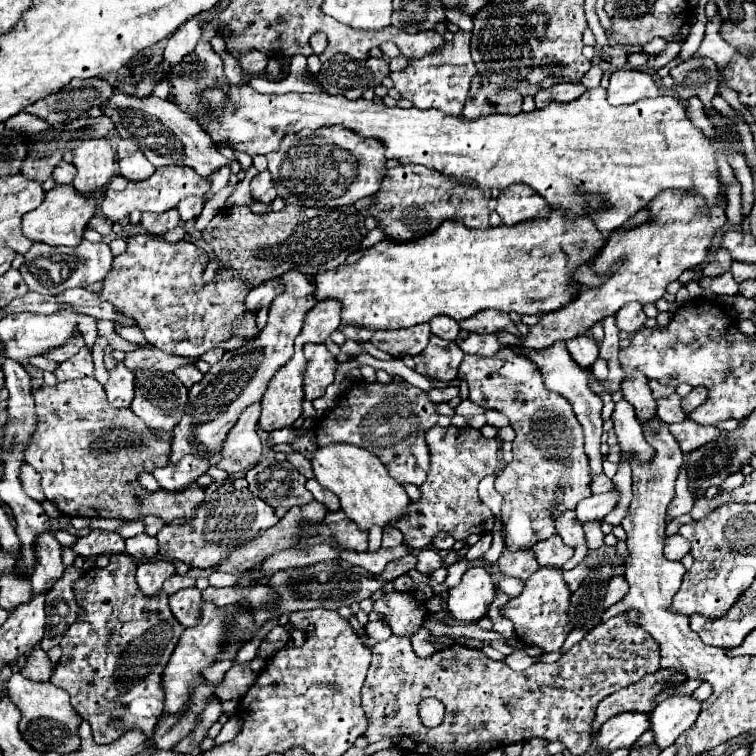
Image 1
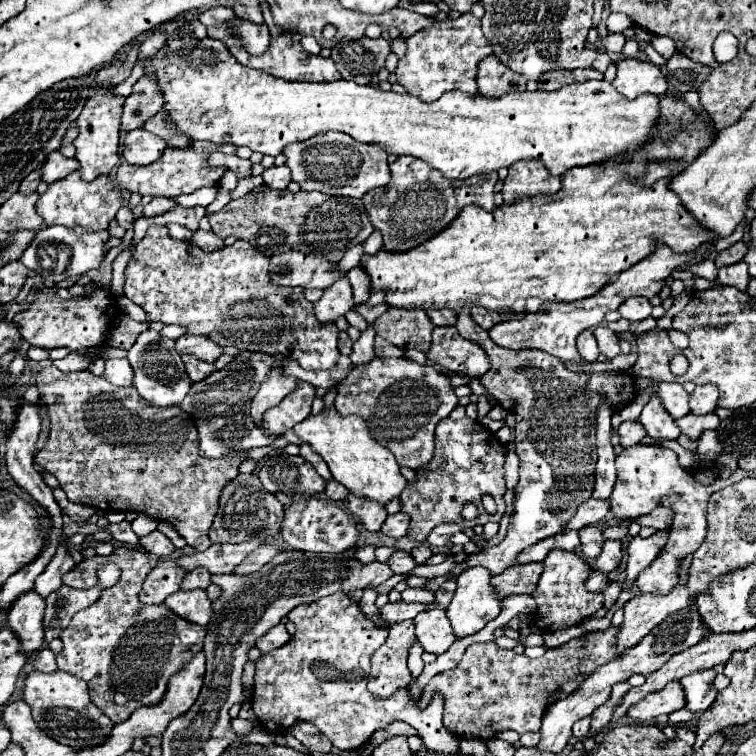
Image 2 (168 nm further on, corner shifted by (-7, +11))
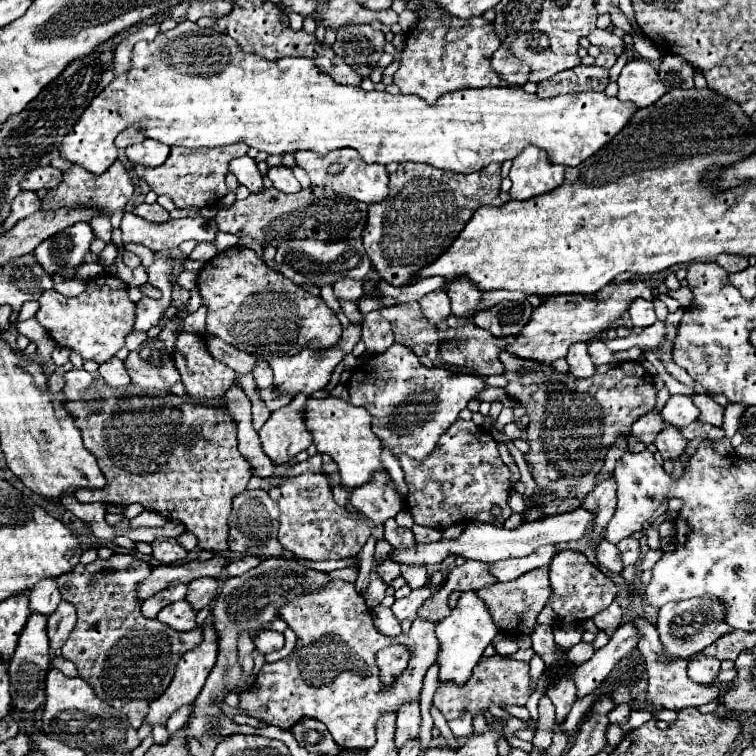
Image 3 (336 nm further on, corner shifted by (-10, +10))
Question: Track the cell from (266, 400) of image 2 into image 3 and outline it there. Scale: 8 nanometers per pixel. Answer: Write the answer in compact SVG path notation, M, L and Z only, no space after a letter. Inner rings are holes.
M350 323L346 329L344 329L344 335L340 339L340 345L336 345L336 349L322 349L320 353L316 353L314 349L302 349L298 355L292 355L292 357L270 357L268 363L274 371L274 383L276 383L276 389L282 391L282 393L306 393L308 397L318 391L318 389L324 389L330 381L330 375L334 371L334 367L348 355L352 353L354 345L360 341L360 335L362 335L362 327L360 323Z

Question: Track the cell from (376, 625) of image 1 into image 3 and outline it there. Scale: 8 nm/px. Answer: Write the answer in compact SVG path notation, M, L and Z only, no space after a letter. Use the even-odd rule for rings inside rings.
M424 585L424 587L420 587L420 589L414 589L408 597L402 597L402 599L398 599L398 601L392 605L392 613L396 615L398 621L402 621L402 619L414 621L418 607L420 607L430 595L432 595L432 591L430 591L428 585Z

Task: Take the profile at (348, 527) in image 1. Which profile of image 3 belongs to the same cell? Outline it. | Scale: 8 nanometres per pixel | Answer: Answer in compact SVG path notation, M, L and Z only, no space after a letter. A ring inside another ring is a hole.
M386 469L384 473L376 473L368 485L354 489L350 497L352 507L368 517L374 525L382 525L386 519L396 517L396 513L404 509L402 501L404 499Z

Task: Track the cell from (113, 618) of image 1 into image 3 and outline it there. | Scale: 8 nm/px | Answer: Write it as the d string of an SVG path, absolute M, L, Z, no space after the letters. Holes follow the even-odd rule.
M114 553L108 561L96 559L58 579L62 599L70 601L78 613L76 627L62 647L62 657L78 667L80 677L92 685L102 701L122 709L134 729L140 729L148 715L148 705L168 689L178 659L202 641L202 629L178 633L158 619L142 617L140 603L136 601L136 585L150 571L150 565L134 555ZM98 571L112 571L112 583L90 585Z

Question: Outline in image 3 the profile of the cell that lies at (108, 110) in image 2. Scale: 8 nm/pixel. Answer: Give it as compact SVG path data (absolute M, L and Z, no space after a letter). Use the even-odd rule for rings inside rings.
M182 21L178 23L174 29L158 33L156 39L152 43L140 41L134 45L134 53L132 53L132 67L128 73L118 75L80 115L80 119L76 121L76 125L72 127L72 131L64 137L62 145L60 145L60 157L64 157L70 163L78 163L84 169L88 169L94 175L102 175L114 161L116 161L116 145L114 139L120 131L124 131L126 127L135 123L140 123L140 130L145 134L146 138L158 139L166 145L184 145L184 147L220 147L220 145L232 145L238 141L244 141L248 147L254 147L258 151L266 151L266 153L292 153L292 151L300 151L300 149L312 149L318 153L328 153L334 149L342 149L342 147L350 147L356 149L360 153L360 157L366 163L382 163L388 165L392 161L396 163L404 163L404 161L414 161L414 163L426 163L432 165L436 169L442 171L456 171L456 173L472 173L476 169L482 169L490 163L502 163L506 159L514 159L524 147L528 145L536 145L542 147L546 151L550 151L552 161L558 165L566 165L566 167L576 167L580 165L584 159L592 157L598 149L602 149L630 119L630 115L636 111L636 105L630 105L628 101L620 101L618 97L606 97L604 93L570 93L570 95L556 95L552 99L540 99L538 95L530 95L524 89L512 89L512 87L486 87L486 89L462 89L462 91L454 91L454 93L446 93L444 97L440 97L434 105L428 105L424 99L416 97L416 95L390 95L386 91L364 91L362 87L348 87L348 85L338 85L332 81L330 75L322 73L310 59L306 57L286 57L286 69L282 69L278 65L278 61L268 61L260 55L252 55L252 53L244 53L240 49L240 45L222 35L216 33L214 29L202 29L192 21Z

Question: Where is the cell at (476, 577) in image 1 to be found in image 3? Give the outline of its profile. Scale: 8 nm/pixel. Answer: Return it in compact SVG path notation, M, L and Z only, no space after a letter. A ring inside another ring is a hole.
M474 591L462 593L456 609L452 609L452 613L436 625L436 639L440 645L438 655L436 655L436 663L440 665L438 681L440 683L452 681L456 685L464 685L470 679L476 663L482 659L484 649L496 637L496 633L498 633L498 627L492 623L492 617L484 601Z

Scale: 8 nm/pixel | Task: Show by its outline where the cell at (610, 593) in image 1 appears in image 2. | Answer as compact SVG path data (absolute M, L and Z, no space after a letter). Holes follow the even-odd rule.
M609 582L609 586L603 590L603 598L605 598L603 604L605 604L605 608L613 606L619 594L621 594L621 584L619 582Z

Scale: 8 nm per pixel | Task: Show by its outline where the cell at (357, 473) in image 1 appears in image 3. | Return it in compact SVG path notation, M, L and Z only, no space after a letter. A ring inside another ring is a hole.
M326 397L326 399L308 399L304 405L304 423L306 429L314 437L314 445L318 453L328 453L340 469L342 485L354 489L370 481L376 469L382 467L380 461L380 439L370 429L370 413L364 411L364 407L354 407L348 401Z

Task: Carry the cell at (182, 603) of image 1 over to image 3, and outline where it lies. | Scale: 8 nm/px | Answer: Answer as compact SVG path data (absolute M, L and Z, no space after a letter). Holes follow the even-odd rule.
M176 601L164 607L156 619L176 631L192 631L196 627L196 613L186 601Z

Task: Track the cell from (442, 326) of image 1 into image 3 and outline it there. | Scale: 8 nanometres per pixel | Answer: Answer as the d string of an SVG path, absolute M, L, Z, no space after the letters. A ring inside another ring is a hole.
M444 291L428 293L428 295L424 295L418 303L420 303L422 315L424 315L432 325L438 325L440 321L444 321L444 319L450 315L450 301L448 301L448 295L446 295Z

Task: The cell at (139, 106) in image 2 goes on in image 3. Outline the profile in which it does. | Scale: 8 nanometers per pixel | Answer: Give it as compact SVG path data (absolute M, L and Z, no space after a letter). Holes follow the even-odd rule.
M130 127L130 129L122 131L122 133L116 137L116 147L118 147L118 149L126 149L128 145L140 143L142 139L144 139L144 135L142 135L140 131L136 131L134 127Z

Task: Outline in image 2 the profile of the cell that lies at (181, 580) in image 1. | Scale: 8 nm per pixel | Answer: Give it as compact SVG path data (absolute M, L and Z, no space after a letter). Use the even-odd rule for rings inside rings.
M195 568L185 574L181 588L183 590L193 590L193 588L207 588L211 584L211 574L205 572L205 568Z

